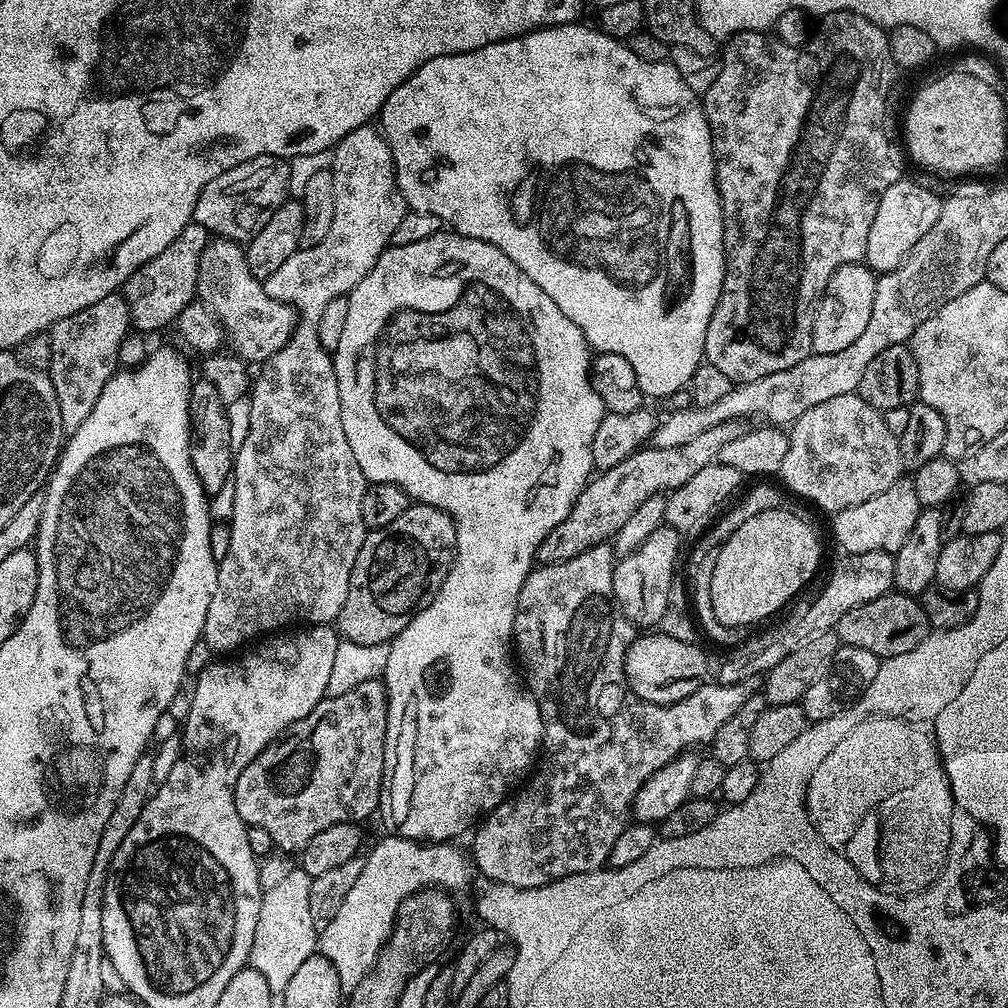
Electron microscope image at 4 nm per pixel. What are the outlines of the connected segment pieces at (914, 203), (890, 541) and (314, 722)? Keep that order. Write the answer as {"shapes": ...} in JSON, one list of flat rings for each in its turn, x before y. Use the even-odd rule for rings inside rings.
{"shapes":[[[901,178,882,194,878,202,878,214,874,214,874,223,870,225,870,238,866,238,866,254,864,260,869,268,877,274,894,270,908,257,914,242,922,238,938,222,941,197,935,196,928,188,908,178]],[[901,478,894,486,890,486,890,490,882,490,882,494,874,494,874,498,858,502,858,506,846,506,846,510,835,513,831,517,832,536,844,554,866,554,866,550,882,550,894,554,902,542,906,542,914,522,918,522,921,510,911,483]],[[380,680,325,698,238,774,234,802,249,828,262,826,281,853,299,854,326,826,361,822,382,804,388,695]]]}

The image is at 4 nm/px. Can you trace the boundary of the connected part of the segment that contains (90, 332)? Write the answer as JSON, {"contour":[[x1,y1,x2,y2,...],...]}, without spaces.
{"contour":[[113,294,94,302,94,306,86,306,86,310,78,310,78,314,70,314,70,318,62,318,62,322,58,322,50,329,52,357,46,371,48,377,52,379,54,394,58,394,58,410,62,414,62,426,65,433,75,432,86,418,90,418,90,410,94,410,94,402,98,402,106,382,110,382,110,378,116,375,118,371,116,363,122,360,120,347,123,346,128,332,130,333,131,323,128,304,123,295]]}

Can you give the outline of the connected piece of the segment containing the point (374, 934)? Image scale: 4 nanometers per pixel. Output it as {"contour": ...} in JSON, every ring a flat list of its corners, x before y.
{"contour":[[391,834,383,837,385,840,380,840,372,848,372,853,367,853,364,856,364,865,362,866,362,874,358,874,358,879,354,882,354,887,346,893,346,898,342,901,342,907,339,908,338,914,334,914,334,919,330,922,330,926,319,929,318,932,318,952,319,955,326,957,329,962,334,966,334,970,338,972,338,982,341,989,351,990,359,986,362,982,362,978,366,978,371,972,372,967,375,966,376,960,380,957,380,952,384,948,384,944,388,940,388,935,392,933,392,927,396,921,396,915,398,910,402,906,402,902,406,898,410,898,416,892,423,892,425,890,447,890,449,893,456,894,459,888,464,888,468,884,468,868,470,872,470,864,464,856,455,847,457,846,452,842,417,842,415,840,403,840,401,836,393,836]]}

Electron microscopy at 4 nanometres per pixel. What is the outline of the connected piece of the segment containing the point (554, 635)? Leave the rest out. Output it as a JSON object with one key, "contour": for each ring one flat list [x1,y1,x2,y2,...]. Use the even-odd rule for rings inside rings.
{"contour":[[599,544,574,558,570,558,566,562,540,564,533,567,532,571,528,573,522,590,518,594,518,606,516,607,516,617,512,627,514,656,518,661,518,668,522,673,523,683,528,691,531,692,532,699,536,701,540,711,540,717,544,723,544,739,542,741,542,751,538,756,538,763,535,765,531,775,523,781,522,786,517,787,509,795,508,799,503,800,498,807,487,813,479,821,478,827,475,829,475,832,477,832,476,837,472,840,472,856,470,852,470,860,474,865,475,871,477,868,485,876,485,881,494,884,505,884,506,886,518,886,519,888,533,888,534,886,546,886,550,882,554,882,558,878,566,878,570,874,599,873,611,861,608,859,611,858,612,851,615,850,616,843,619,842,620,835,624,832,624,827,630,824,632,803,638,794,638,790,646,782,646,778,650,778,650,774,654,774,654,770,662,770,662,766,669,764,680,753,695,749,697,747,695,744,711,745,712,739,714,739,718,730,730,718,733,718,734,714,751,697,761,691,761,677,751,676,742,682,734,682,733,684,705,682,701,684,698,690,694,690,694,694,690,694,690,698,686,698,677,704,651,704,642,698,638,698,638,694,634,694,630,690,630,686,626,682,626,674,624,673,626,650,632,645,638,632,634,625,620,613,620,608,616,604,614,590,612,589,613,567,614,553,611,547,608,544]]}

